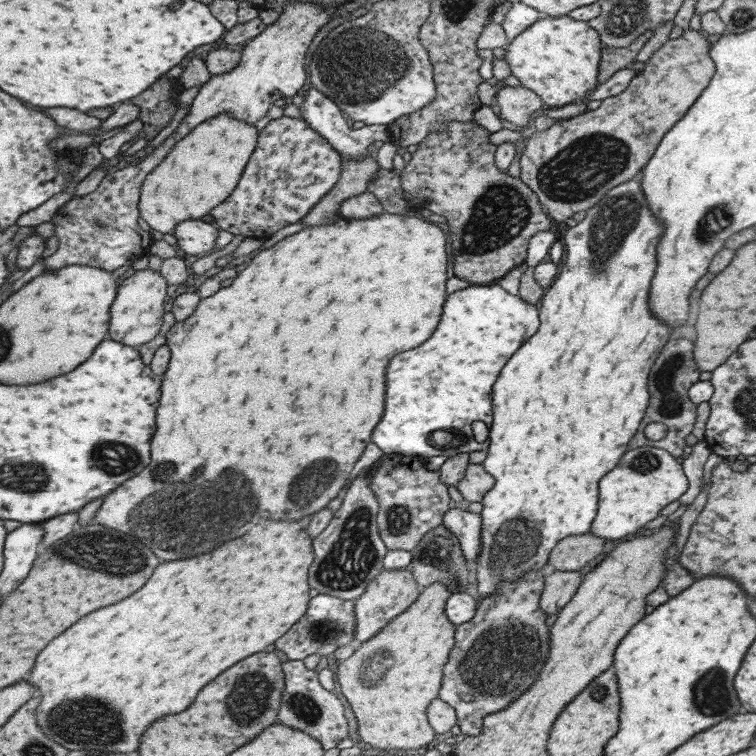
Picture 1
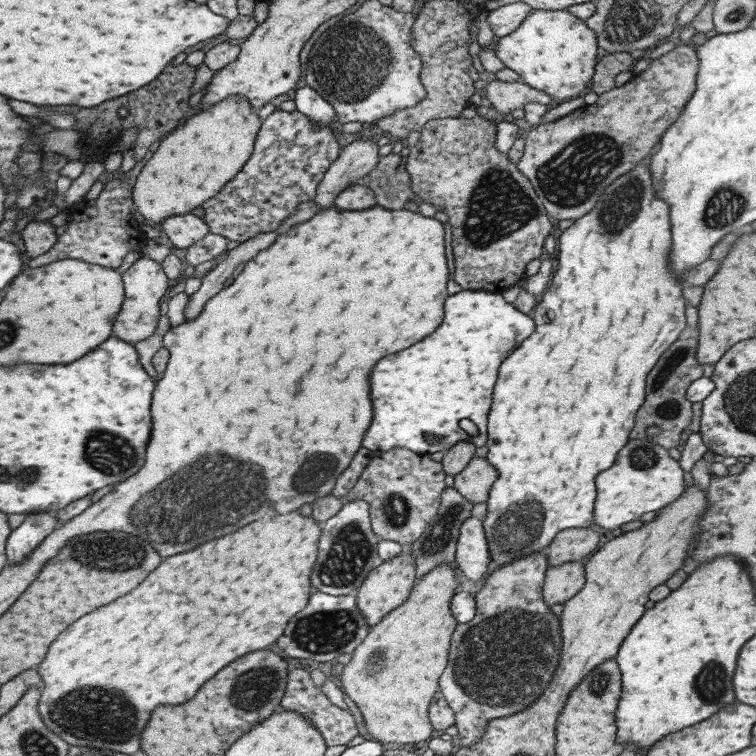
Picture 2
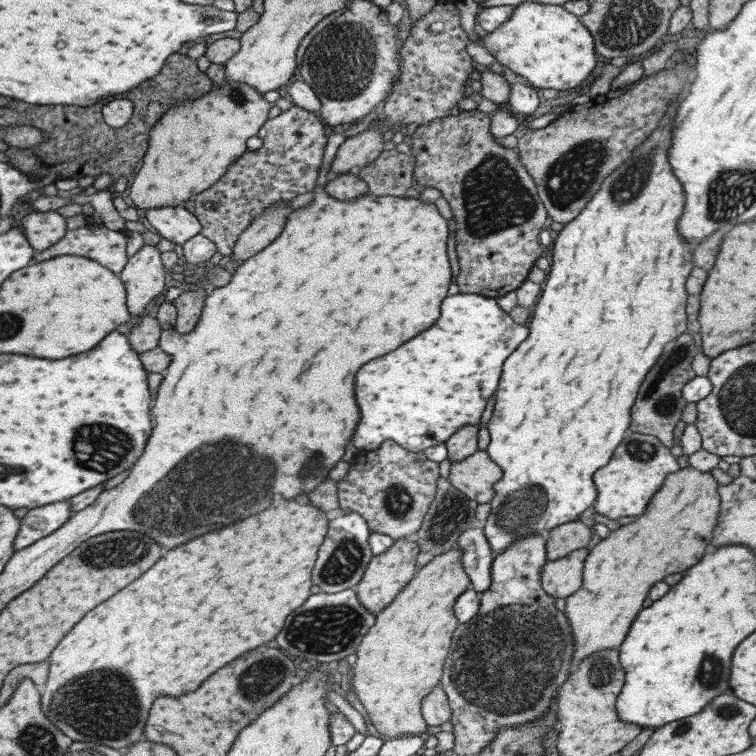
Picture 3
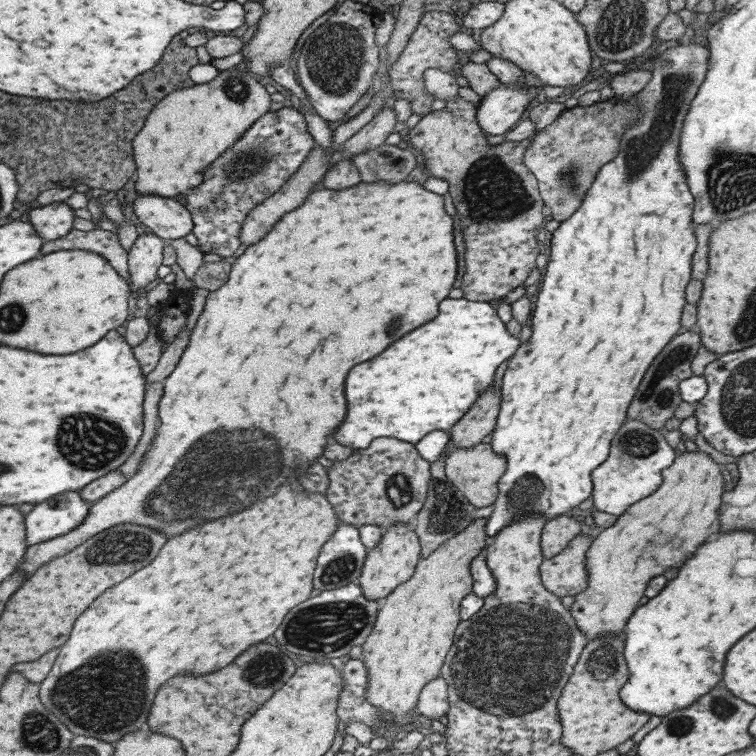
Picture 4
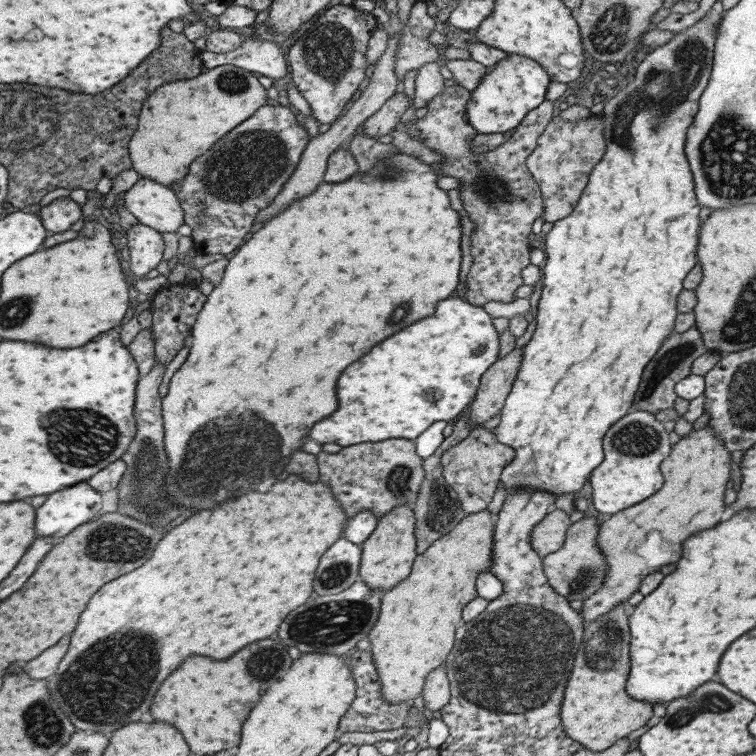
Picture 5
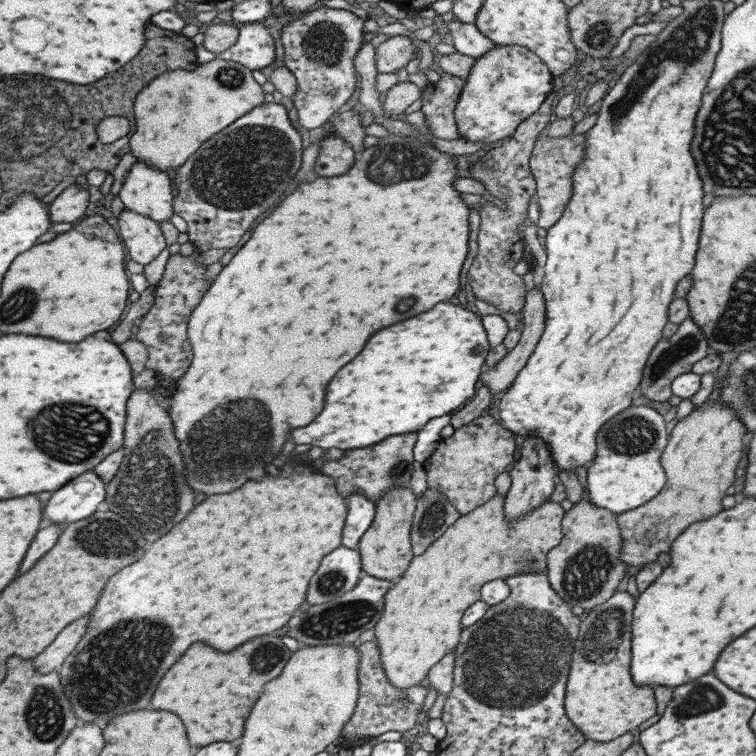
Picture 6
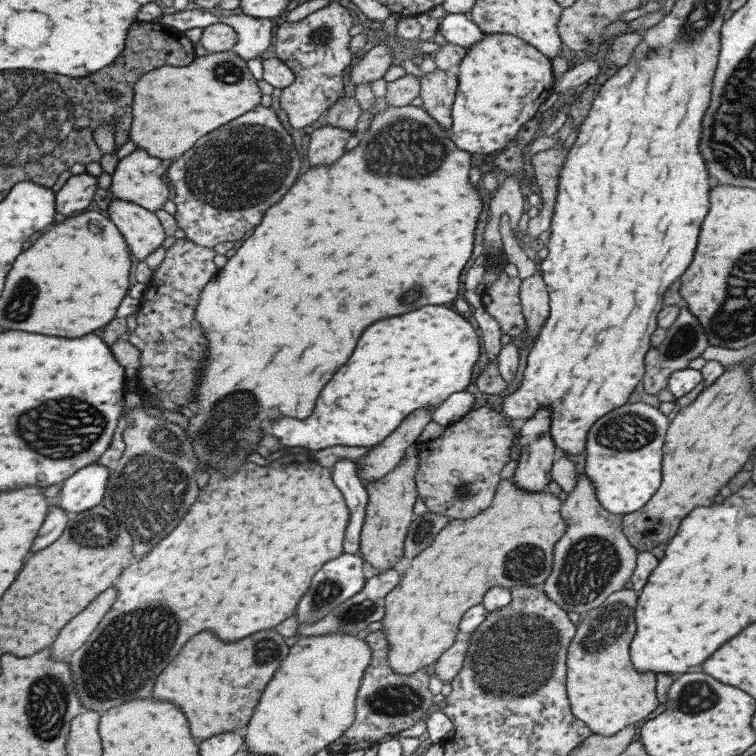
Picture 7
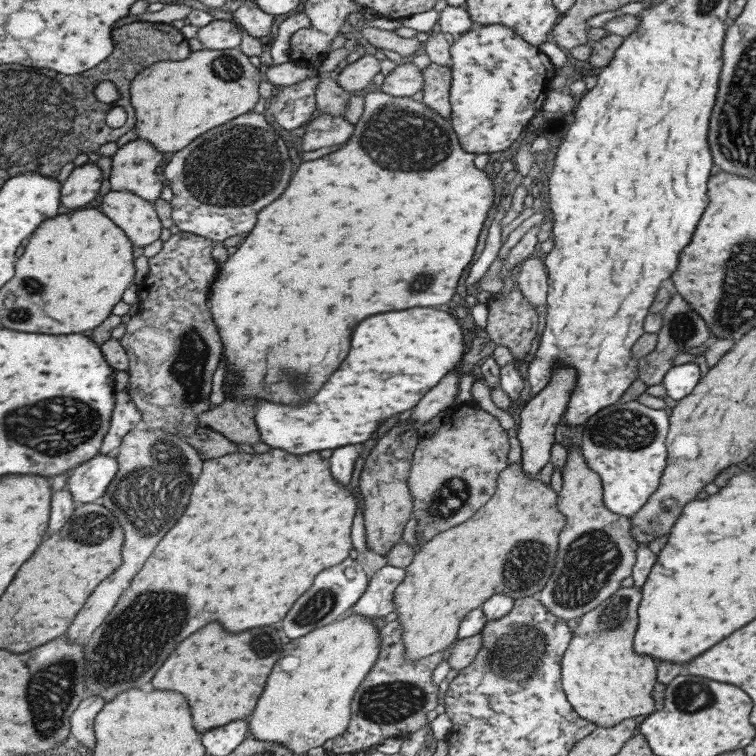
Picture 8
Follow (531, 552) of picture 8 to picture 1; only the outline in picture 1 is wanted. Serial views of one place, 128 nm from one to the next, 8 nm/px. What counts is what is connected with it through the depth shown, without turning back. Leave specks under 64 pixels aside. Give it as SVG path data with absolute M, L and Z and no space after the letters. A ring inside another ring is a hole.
M591 532L567 536L556 543L549 554L548 562L556 571L580 572L590 560L602 554L604 541ZM442 582L421 588L418 600L402 614L388 622L388 626L338 666L340 690L346 697L358 720L358 734L374 749L418 750L435 736L427 719L429 705L438 698L443 679L443 668L455 643L455 626L445 613L446 601L451 596Z

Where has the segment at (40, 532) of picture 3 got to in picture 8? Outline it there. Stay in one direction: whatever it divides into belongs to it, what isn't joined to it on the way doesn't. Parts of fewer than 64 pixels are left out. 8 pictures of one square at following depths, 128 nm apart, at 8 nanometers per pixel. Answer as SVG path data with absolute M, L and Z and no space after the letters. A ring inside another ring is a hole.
M98 452L69 472L65 488L71 492L76 506L93 503L106 492L118 469L116 455Z

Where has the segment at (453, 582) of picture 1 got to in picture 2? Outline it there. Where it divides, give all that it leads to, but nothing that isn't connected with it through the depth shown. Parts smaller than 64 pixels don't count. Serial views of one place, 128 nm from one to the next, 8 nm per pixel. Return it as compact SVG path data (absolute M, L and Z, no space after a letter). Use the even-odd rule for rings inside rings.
M446 487L441 494L441 501L438 512L435 518L431 520L430 524L424 529L422 536L415 540L408 546L412 556L415 556L415 578L420 581L422 576L426 576L430 570L448 564L452 566L456 572L458 565L455 562L455 550L457 547L457 540L459 539L459 530L462 523L471 517L473 503L466 500L454 487Z

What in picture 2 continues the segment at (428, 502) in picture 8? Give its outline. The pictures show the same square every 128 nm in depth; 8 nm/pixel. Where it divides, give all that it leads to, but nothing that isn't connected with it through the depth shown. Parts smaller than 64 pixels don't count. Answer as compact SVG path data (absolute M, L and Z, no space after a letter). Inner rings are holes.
M474 455L472 460L455 474L453 487L473 504L487 502L491 486L498 475L498 470L488 462L486 457Z

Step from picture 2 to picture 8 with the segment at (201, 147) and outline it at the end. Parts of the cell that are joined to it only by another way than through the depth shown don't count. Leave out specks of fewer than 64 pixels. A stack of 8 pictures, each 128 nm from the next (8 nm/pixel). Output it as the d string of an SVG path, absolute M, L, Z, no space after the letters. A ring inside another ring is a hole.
M240 48L209 51L191 51L188 58L175 61L156 61L143 68L130 85L130 102L135 112L135 130L138 138L148 140L160 154L179 152L210 128L227 124L238 116L254 109L260 100L259 86L264 80L263 68L258 68L248 60Z

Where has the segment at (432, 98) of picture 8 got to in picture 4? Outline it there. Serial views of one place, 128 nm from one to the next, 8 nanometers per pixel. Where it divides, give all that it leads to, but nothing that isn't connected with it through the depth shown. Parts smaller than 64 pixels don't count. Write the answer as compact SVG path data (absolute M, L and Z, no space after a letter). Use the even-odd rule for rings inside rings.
M453 98L445 100L446 108L432 111L424 116L414 128L409 131L409 147L422 152L424 156L424 167L430 170L432 177L442 178L449 184L449 193L456 204L456 212L462 216L464 226L464 240L466 240L466 274L462 278L464 298L471 301L484 301L487 303L502 299L517 286L523 284L528 278L531 270L535 268L537 256L540 254L536 235L540 226L548 222L547 209L543 203L536 177L524 164L524 153L535 135L546 128L552 121L556 120L566 110L562 100L549 100L544 104L534 106L528 112L535 126L535 134L520 141L505 141L501 145L492 146L486 139L487 134L483 132L476 121L477 107L464 100L464 98Z

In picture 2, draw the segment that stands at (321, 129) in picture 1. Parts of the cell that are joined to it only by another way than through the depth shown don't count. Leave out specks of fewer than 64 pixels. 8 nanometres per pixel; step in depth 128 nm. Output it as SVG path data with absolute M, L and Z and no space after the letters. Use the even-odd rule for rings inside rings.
M310 86L296 89L294 101L296 102L296 111L302 112L302 114L308 116L312 122L316 122L318 125L330 127L332 122L336 121L336 111L334 111L334 107L328 104L328 102L326 102L320 94L316 93L316 90L310 88Z

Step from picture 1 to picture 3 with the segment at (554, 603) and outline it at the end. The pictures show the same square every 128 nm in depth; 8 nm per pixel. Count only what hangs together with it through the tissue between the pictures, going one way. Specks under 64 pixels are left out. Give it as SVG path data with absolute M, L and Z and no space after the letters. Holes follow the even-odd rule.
M586 547L572 551L568 556L559 558L558 560L547 561L544 564L541 573L541 585L544 592L548 595L557 598L565 598L575 594L582 586L583 568L585 558L588 556L588 549Z

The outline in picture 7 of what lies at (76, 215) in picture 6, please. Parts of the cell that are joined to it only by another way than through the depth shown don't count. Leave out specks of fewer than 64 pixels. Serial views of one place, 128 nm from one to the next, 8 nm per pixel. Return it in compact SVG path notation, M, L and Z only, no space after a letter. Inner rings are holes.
M87 172L69 177L55 193L58 214L70 218L84 211L93 202L97 184L98 178Z

